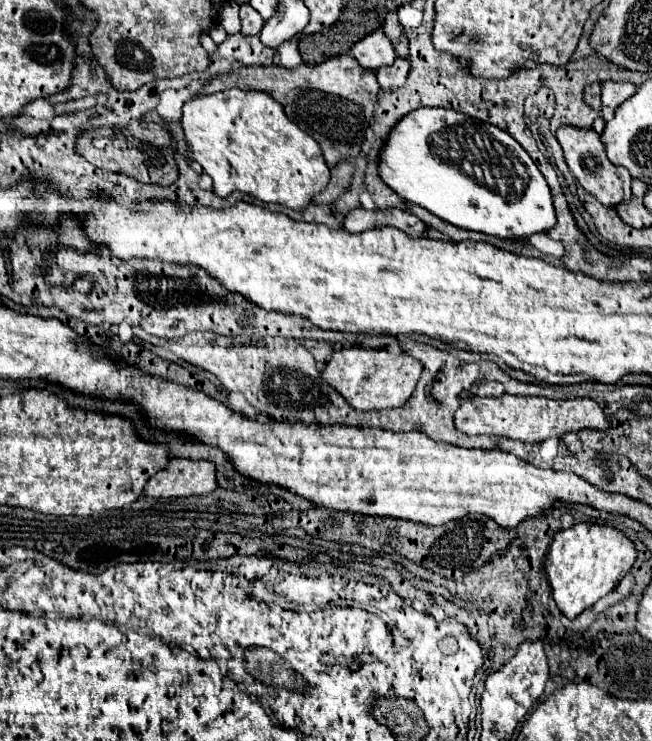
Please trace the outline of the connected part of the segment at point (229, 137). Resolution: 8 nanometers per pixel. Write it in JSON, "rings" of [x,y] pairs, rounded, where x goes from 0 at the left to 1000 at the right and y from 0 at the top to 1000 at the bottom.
{"rings":[[[353,119],[322,130],[291,132],[282,140],[279,170],[285,178],[285,192],[291,194],[291,211],[310,224],[316,235],[325,238],[331,262],[337,267],[347,267],[365,256],[411,275],[433,275],[448,283],[466,283],[506,246],[506,227],[488,192],[460,175],[448,162],[442,162],[429,138],[405,124],[374,124],[368,119]]]}

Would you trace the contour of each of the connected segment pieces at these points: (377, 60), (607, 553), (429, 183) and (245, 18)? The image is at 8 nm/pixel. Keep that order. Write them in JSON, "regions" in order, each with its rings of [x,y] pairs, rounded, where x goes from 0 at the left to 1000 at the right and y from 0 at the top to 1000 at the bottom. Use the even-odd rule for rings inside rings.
{"regions":[[[[574,40],[571,46],[546,57],[540,73],[558,94],[571,94],[571,97],[577,97],[586,89],[601,89],[601,84],[607,81],[601,57],[592,51],[586,40]]],[[[883,707],[877,713],[853,718],[837,753],[834,777],[844,788],[847,807],[868,834],[880,837],[899,821],[911,818],[923,804],[939,799],[957,775],[969,767],[975,756],[972,734],[945,713],[920,707]]],[[[641,146],[620,157],[583,208],[583,238],[613,267],[712,310],[804,324],[853,305],[840,246],[810,205],[779,178],[699,148]]],[[[382,4],[368,7],[368,27],[371,27],[371,46],[374,49],[396,49],[402,35],[405,35],[405,24],[399,24],[399,19],[393,19],[393,13]]]]}

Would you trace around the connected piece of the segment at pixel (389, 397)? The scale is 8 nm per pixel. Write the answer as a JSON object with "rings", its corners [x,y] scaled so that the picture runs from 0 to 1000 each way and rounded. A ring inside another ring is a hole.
{"rings":[[[521,470],[509,478],[494,499],[494,510],[512,521],[528,540],[546,553],[589,553],[589,551],[610,551],[617,548],[647,505],[647,491],[626,480],[626,478],[598,478],[592,472],[567,472],[567,470]]]}

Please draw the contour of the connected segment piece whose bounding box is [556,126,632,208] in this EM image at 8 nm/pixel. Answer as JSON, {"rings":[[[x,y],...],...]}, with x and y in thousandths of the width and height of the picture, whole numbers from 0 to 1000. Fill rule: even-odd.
{"rings":[[[859,170],[853,175],[853,186],[865,202],[865,213],[871,227],[877,229],[877,235],[883,238],[887,248],[908,262],[914,270],[920,270],[926,278],[942,281],[951,273],[963,273],[963,267],[969,265],[966,256],[966,246],[969,238],[963,235],[963,229],[957,229],[954,224],[942,224],[926,205],[926,194],[920,189],[920,184],[908,175],[908,173],[880,173],[880,170]]]}

